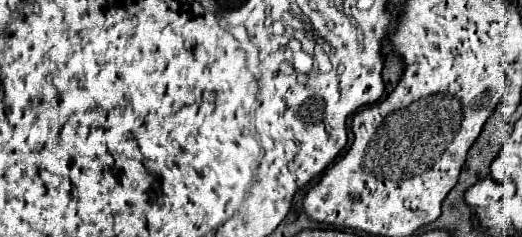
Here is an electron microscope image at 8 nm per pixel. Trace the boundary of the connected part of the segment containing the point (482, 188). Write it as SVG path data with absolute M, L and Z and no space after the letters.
M484 178L466 190L466 202L474 208L484 208L502 198L502 184L492 178Z

